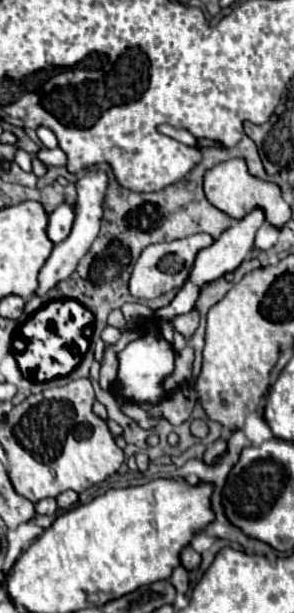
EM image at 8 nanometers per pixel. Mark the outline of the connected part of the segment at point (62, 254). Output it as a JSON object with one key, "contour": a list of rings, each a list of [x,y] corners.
{"contour":[[[87,171],[81,179],[75,181],[75,187],[77,187],[77,203],[75,203],[75,223],[73,223],[73,229],[69,233],[69,237],[61,243],[57,243],[49,255],[49,259],[45,261],[41,273],[39,273],[39,289],[37,289],[37,295],[43,295],[47,293],[51,287],[55,287],[59,281],[67,279],[79,259],[89,251],[91,243],[95,241],[99,229],[101,229],[101,217],[103,217],[103,201],[105,201],[105,191],[107,191],[107,185],[109,185],[109,177],[105,171]]]}

